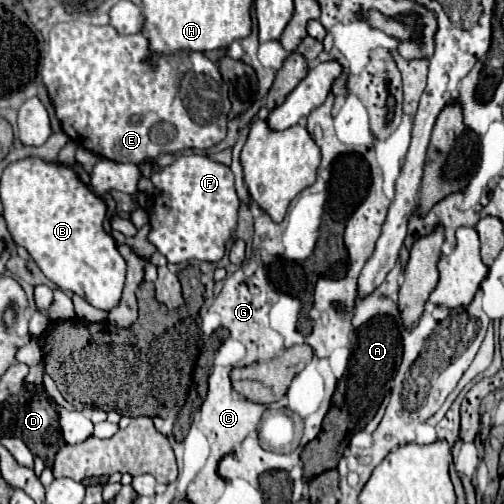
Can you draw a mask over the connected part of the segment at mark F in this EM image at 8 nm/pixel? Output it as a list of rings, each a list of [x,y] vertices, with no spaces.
[[[190,154],[178,156],[170,166],[152,172],[150,180],[156,188],[150,208],[150,244],[156,246],[168,264],[188,260],[218,262],[226,254],[226,244],[236,230],[240,208],[232,170],[204,154]]]

